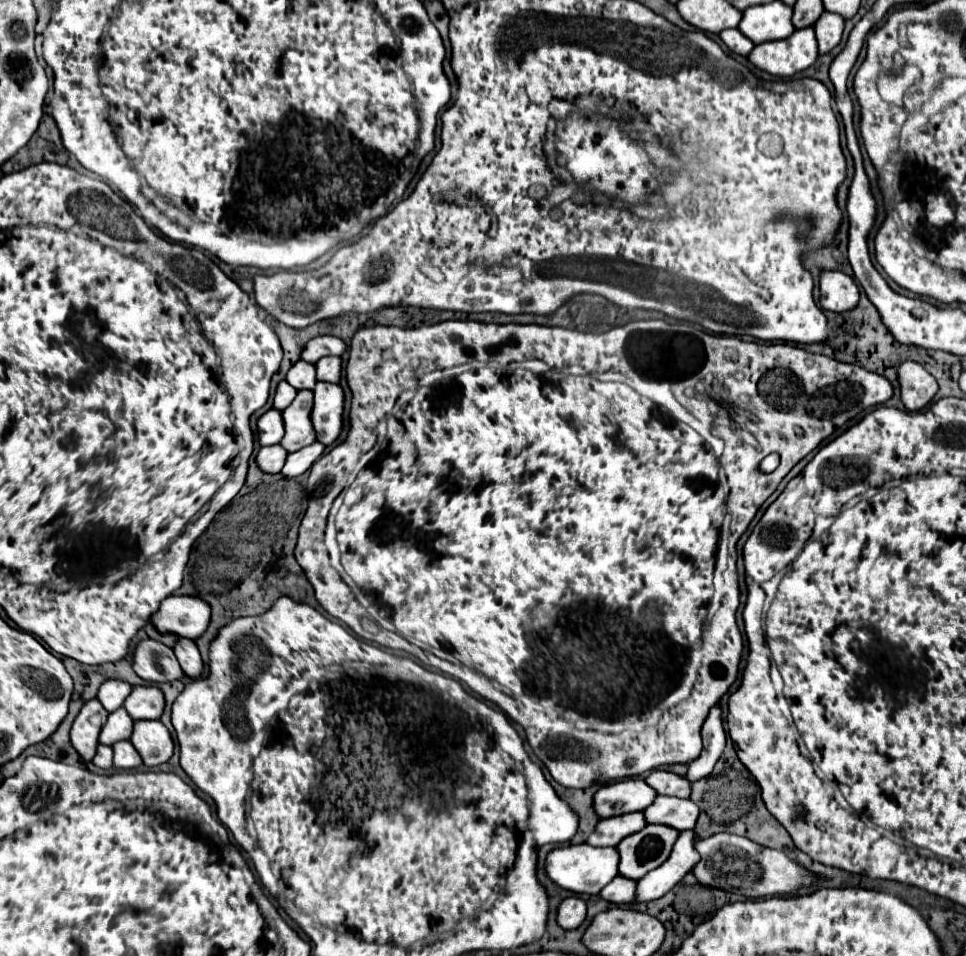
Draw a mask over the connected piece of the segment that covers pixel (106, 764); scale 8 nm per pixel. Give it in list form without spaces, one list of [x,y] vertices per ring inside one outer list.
[[[99,745],[97,755],[93,757],[93,763],[101,769],[111,769],[113,767],[113,749],[107,745]]]

